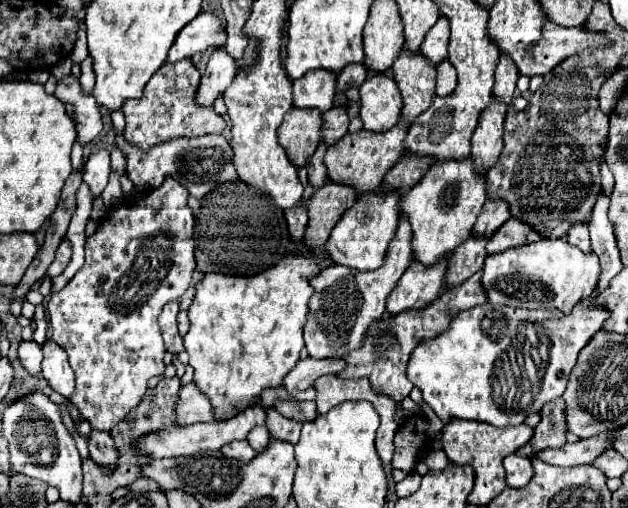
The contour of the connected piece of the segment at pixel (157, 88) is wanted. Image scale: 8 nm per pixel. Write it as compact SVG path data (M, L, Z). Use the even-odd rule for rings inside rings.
M184 59L177 63L164 63L155 73L149 83L145 85L143 97L139 99L127 99L123 105L125 113L125 139L141 149L149 151L151 147L177 139L177 137L197 137L207 133L223 133L227 127L225 119L213 111L213 107L203 107L197 103L197 87L201 81L201 73L192 64L190 59Z

